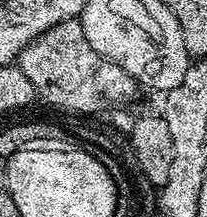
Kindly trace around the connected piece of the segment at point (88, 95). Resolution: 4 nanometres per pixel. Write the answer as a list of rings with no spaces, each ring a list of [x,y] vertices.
[[[79,18],[57,22],[57,26],[29,42],[29,46],[21,50],[17,67],[29,82],[33,82],[36,97],[60,108],[63,114],[103,114],[106,108],[129,103],[137,91],[135,79],[129,73],[89,46],[83,21]]]

